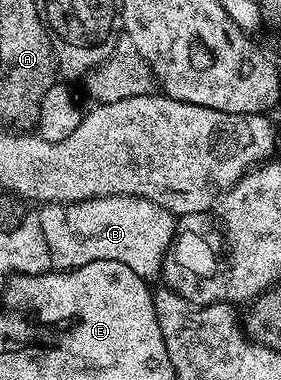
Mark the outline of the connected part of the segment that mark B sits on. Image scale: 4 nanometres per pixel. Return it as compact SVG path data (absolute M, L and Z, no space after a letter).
M122 194L82 202L55 202L42 205L40 210L39 221L43 236L47 240L49 261L58 270L72 270L74 266L91 264L95 260L119 260L119 264L127 264L127 268L131 268L135 276L153 280L153 277L161 274L161 264L165 261L179 229L178 219L167 208L146 198Z

